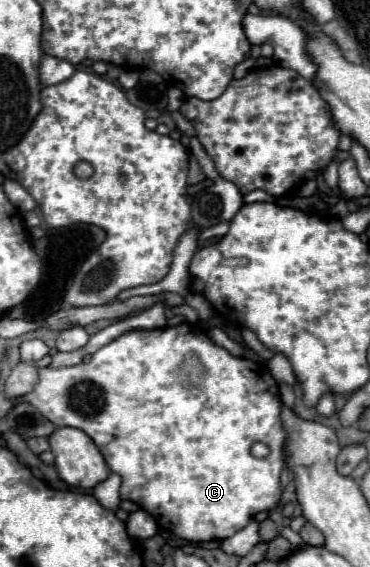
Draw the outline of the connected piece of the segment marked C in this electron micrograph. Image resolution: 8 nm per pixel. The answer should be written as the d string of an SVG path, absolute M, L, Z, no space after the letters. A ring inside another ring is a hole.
M182 323L176 327L162 327L162 329L154 329L154 331L130 331L130 333L124 333L122 337L118 337L116 341L104 345L102 349L98 349L90 357L88 363L78 363L72 367L40 367L38 383L34 385L34 389L28 395L22 397L22 401L30 403L40 415L44 415L56 427L64 427L64 425L76 427L76 429L82 429L88 437L92 437L92 441L98 445L100 453L104 455L108 467L122 477L120 497L146 507L144 511L148 511L158 521L158 525L162 525L164 529L172 531L174 535L178 535L186 541L202 543L202 541L232 537L236 531L246 527L246 523L254 515L274 507L282 497L280 473L284 467L284 459L282 459L284 431L282 431L282 423L280 423L278 385L276 385L272 375L268 381L268 371L264 365L260 365L260 363L252 365L252 361L248 361L248 359L234 357L234 355L226 353L226 349L216 347L208 339L208 335L202 329L198 329L196 325ZM256 441L262 441L270 447L268 457L264 457L264 459L252 457L250 449Z

